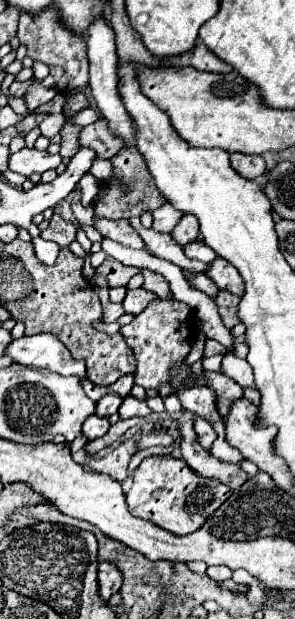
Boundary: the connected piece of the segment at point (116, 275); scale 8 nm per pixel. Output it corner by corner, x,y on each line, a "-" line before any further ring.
106,257
106,261
96,269
96,273
102,275
102,277
106,277
106,281
108,281
110,287
126,287
126,283
128,283
136,273
140,273
140,269
136,269
136,267
126,267
126,265
122,265
120,261
116,261
116,259
112,259
112,257

